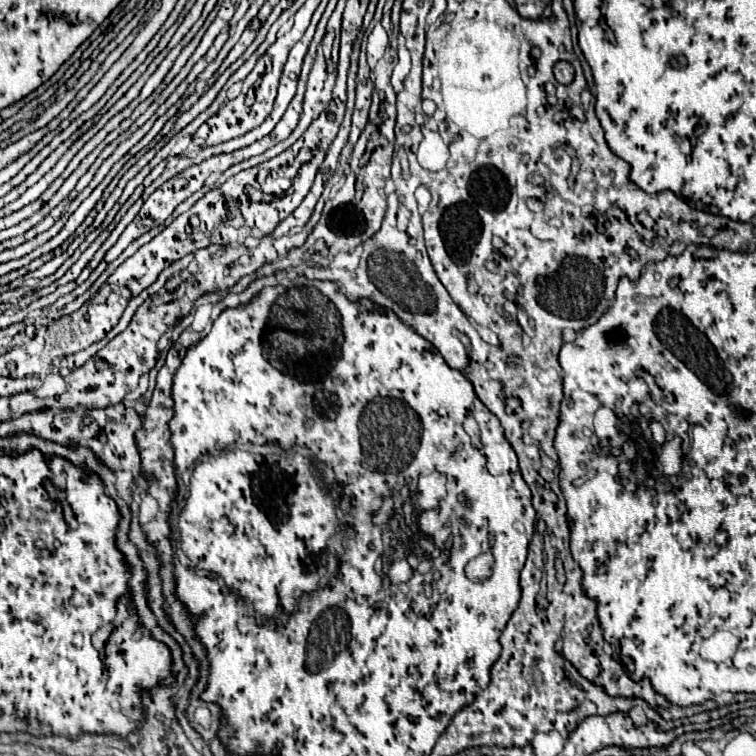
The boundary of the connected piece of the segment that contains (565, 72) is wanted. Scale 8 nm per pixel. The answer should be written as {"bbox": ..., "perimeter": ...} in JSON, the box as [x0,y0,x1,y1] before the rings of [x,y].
{"bbox":[554,62,574,84],"perimeter":[[[556,62],[554,76],[560,84],[570,84],[574,80],[574,68],[570,62]]]}

